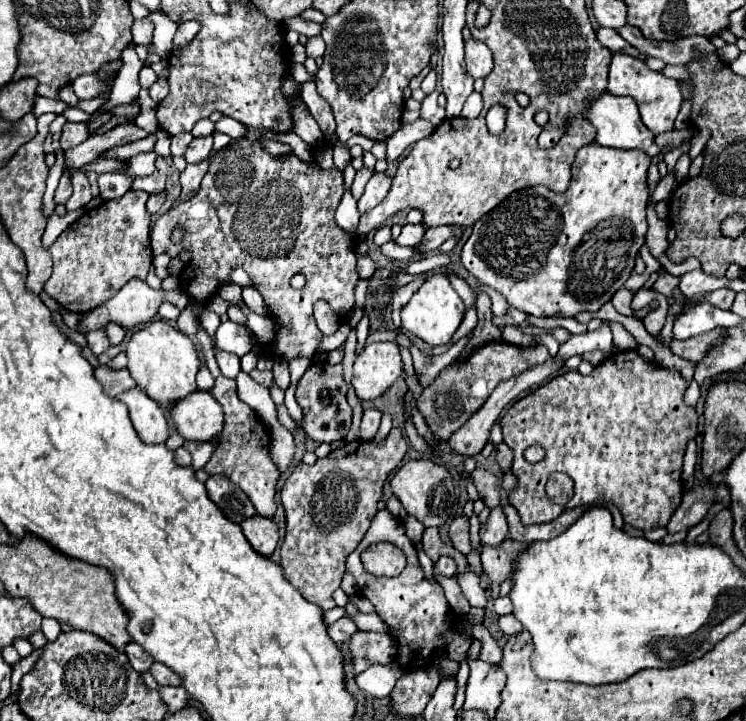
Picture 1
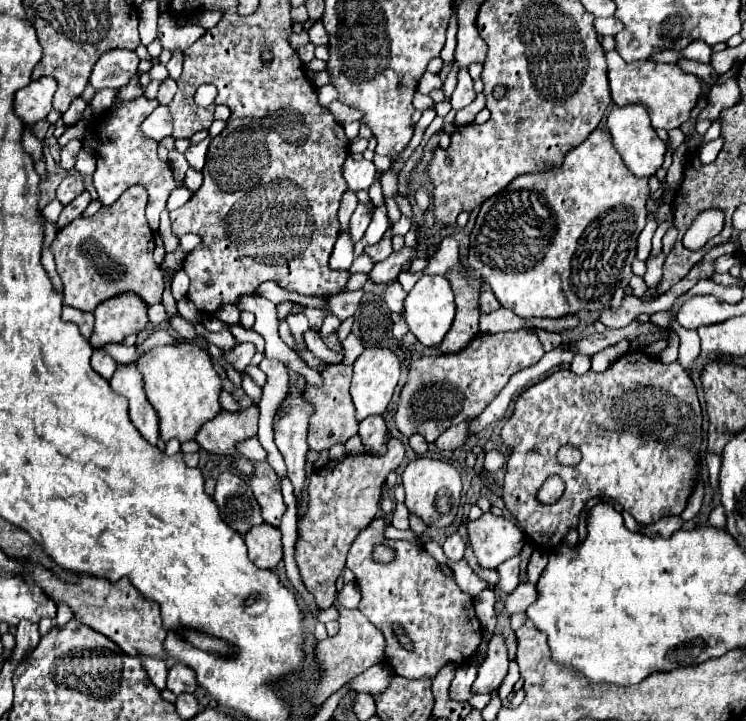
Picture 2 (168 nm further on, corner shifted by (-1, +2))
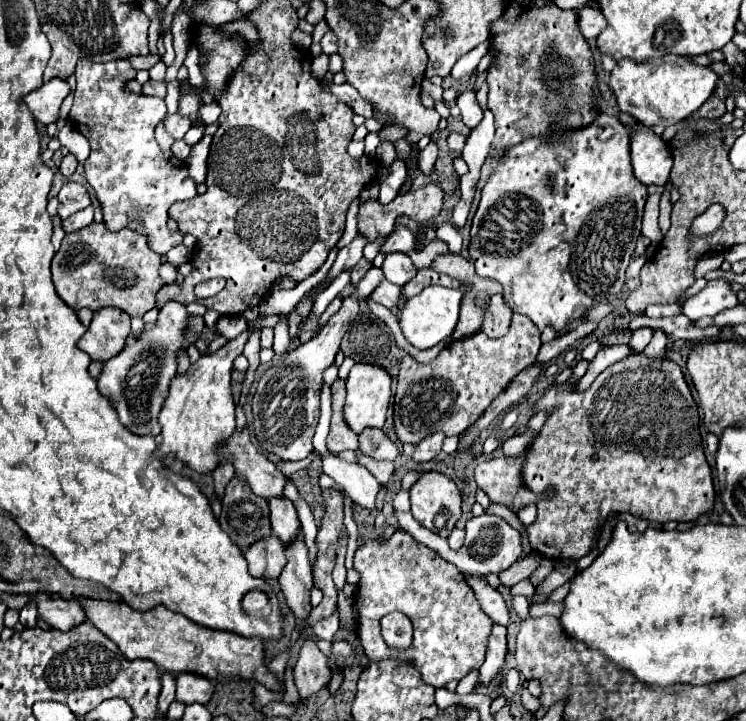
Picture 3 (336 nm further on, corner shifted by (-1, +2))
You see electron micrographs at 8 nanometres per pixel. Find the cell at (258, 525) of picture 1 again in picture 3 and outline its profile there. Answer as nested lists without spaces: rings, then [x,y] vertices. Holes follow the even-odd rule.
[[[268,537],[264,541],[258,541],[244,555],[248,561],[250,575],[260,579],[278,579],[286,565],[284,545],[278,537]]]

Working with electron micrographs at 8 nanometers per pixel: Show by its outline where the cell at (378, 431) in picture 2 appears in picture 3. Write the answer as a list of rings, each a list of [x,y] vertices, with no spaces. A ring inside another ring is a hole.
[[[366,429],[360,435],[360,451],[376,461],[394,461],[399,454],[396,445],[380,429]]]

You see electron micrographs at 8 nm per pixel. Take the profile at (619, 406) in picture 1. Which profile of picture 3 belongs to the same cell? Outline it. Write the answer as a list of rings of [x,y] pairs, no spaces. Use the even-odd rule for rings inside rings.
[[[636,353],[636,355],[628,355],[624,357],[622,361],[610,365],[606,371],[602,371],[592,387],[584,393],[576,393],[572,391],[570,385],[552,385],[544,397],[538,401],[536,405],[536,411],[552,411],[550,419],[546,421],[546,425],[542,427],[540,431],[540,437],[534,439],[534,445],[526,457],[526,463],[524,463],[524,469],[522,469],[522,477],[524,477],[524,483],[528,485],[528,489],[532,489],[534,493],[540,495],[540,503],[538,503],[538,519],[534,525],[528,527],[528,539],[530,539],[530,545],[534,551],[538,551],[542,557],[548,557],[548,559],[570,559],[570,561],[578,561],[582,559],[584,555],[588,555],[594,547],[594,541],[598,539],[600,535],[600,527],[604,525],[604,521],[614,515],[614,513],[634,513],[634,515],[640,515],[648,521],[658,521],[658,523],[664,523],[664,521],[696,521],[700,515],[706,515],[714,509],[714,499],[716,499],[716,491],[714,491],[714,483],[712,483],[712,473],[710,473],[710,465],[704,457],[704,449],[702,449],[702,439],[700,439],[700,433],[698,433],[698,407],[692,399],[692,393],[688,389],[688,383],[684,381],[684,375],[682,375],[682,369],[670,361],[670,359],[650,359],[644,355],[644,353]],[[596,455],[596,459],[594,459]],[[548,491],[554,491],[554,495],[550,499],[546,499],[546,493]]]

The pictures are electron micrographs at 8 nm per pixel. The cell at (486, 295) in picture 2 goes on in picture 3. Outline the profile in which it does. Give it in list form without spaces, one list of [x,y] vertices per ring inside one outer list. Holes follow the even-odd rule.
[[[494,295],[490,301],[490,309],[484,313],[482,333],[486,333],[488,337],[502,337],[506,335],[510,321],[512,321],[512,309],[508,309],[502,295]]]

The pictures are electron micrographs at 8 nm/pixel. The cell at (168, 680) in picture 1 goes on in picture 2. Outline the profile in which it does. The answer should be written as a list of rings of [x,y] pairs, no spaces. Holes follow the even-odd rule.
[[[176,663],[168,669],[168,679],[166,679],[166,687],[172,691],[172,693],[194,693],[196,691],[196,677],[194,677],[194,671],[188,667],[188,665],[182,665],[182,663]]]

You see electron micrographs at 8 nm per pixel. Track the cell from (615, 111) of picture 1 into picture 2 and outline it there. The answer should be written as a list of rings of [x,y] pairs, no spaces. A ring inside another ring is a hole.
[[[614,105],[612,111],[606,117],[606,129],[612,135],[612,143],[614,143],[616,151],[620,153],[620,157],[626,163],[626,167],[634,175],[638,175],[638,177],[650,177],[650,175],[656,173],[656,169],[664,161],[666,147],[664,147],[662,139],[656,135],[656,131],[652,129],[648,111],[642,105],[626,105],[626,107]]]

